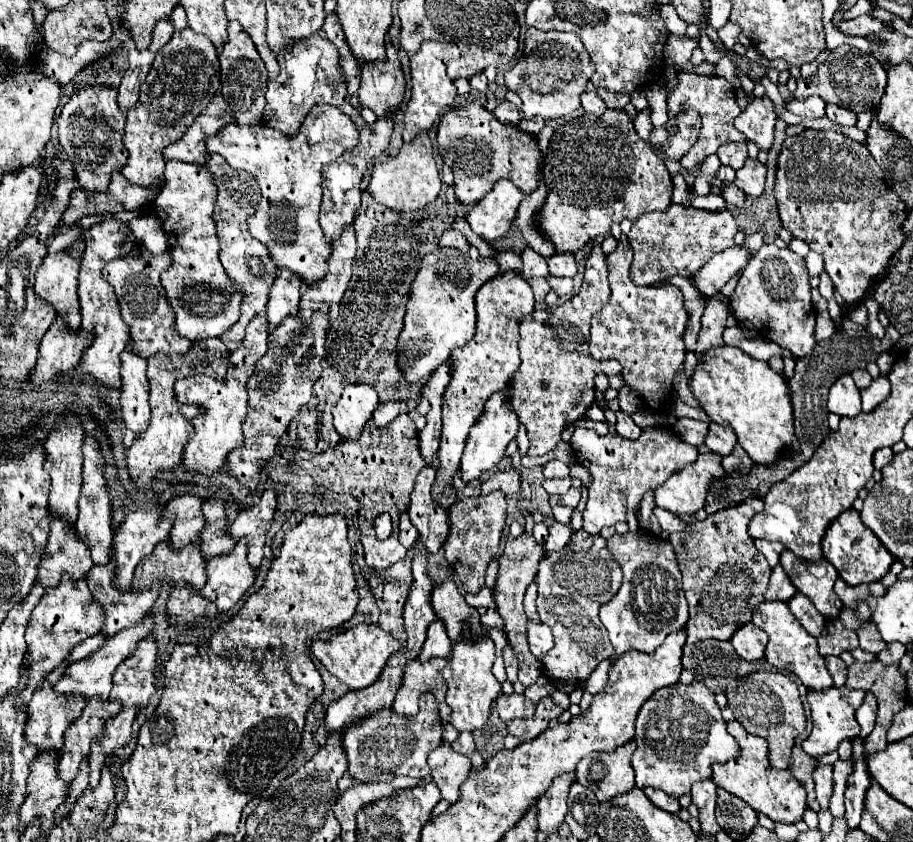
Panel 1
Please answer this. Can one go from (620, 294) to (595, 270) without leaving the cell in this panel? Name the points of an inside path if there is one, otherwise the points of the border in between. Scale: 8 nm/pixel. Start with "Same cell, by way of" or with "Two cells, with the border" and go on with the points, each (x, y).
Two cells, with the border (606, 255), (611, 297), (605, 308), (592, 317), (589, 352), (593, 358), (600, 361), (617, 360), (623, 367), (623, 371), (620, 374)

